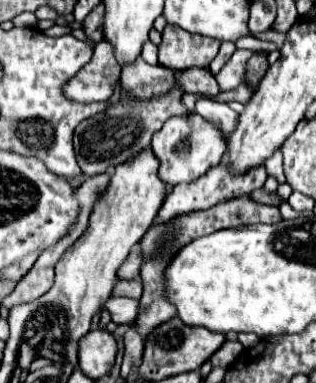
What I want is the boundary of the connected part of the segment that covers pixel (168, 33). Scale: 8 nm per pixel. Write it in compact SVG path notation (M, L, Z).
M165 26L159 44L159 62L169 68L209 66L219 52L219 40L183 32L183 28Z

